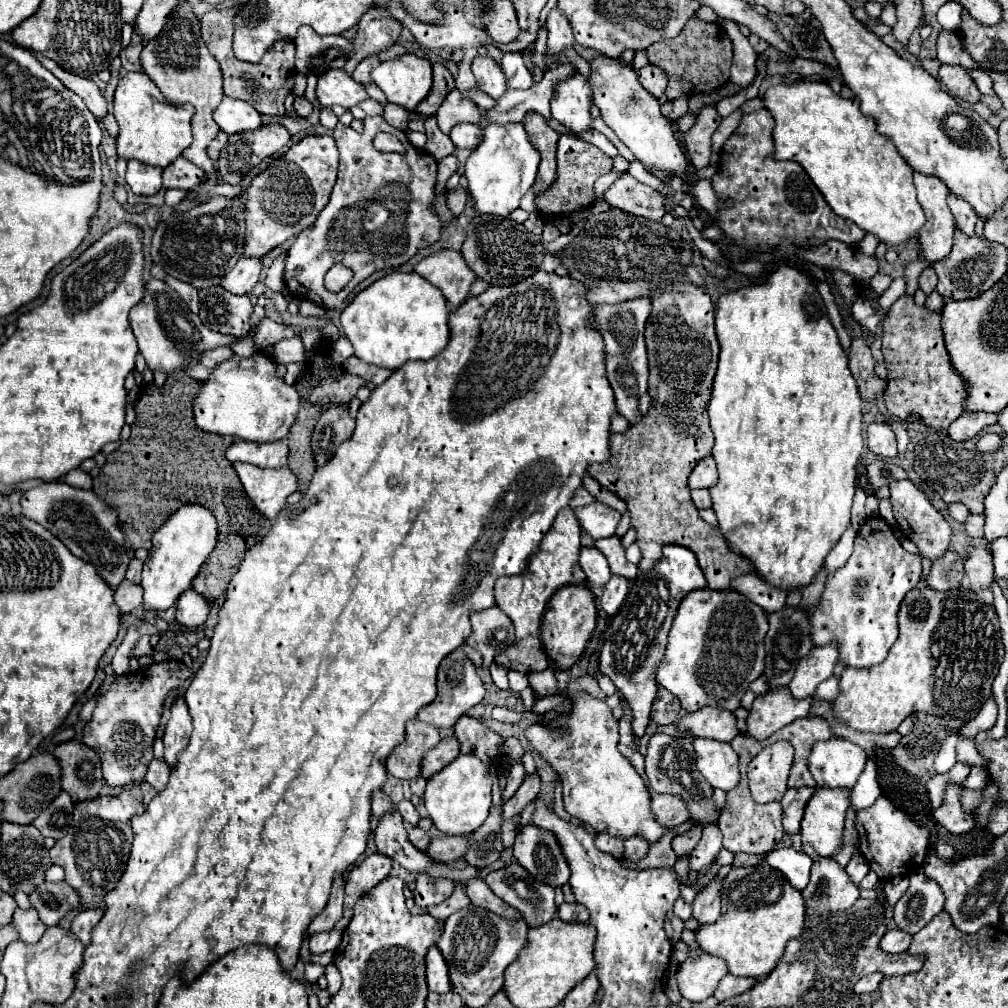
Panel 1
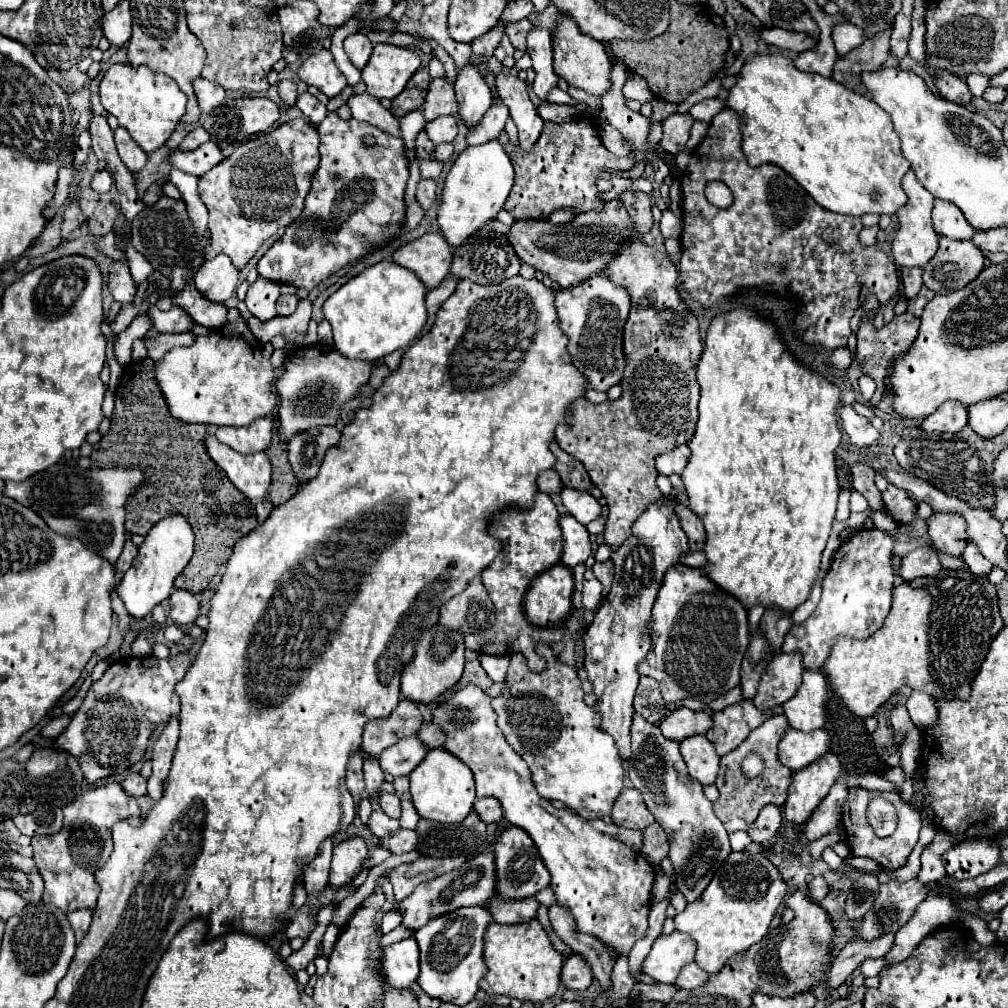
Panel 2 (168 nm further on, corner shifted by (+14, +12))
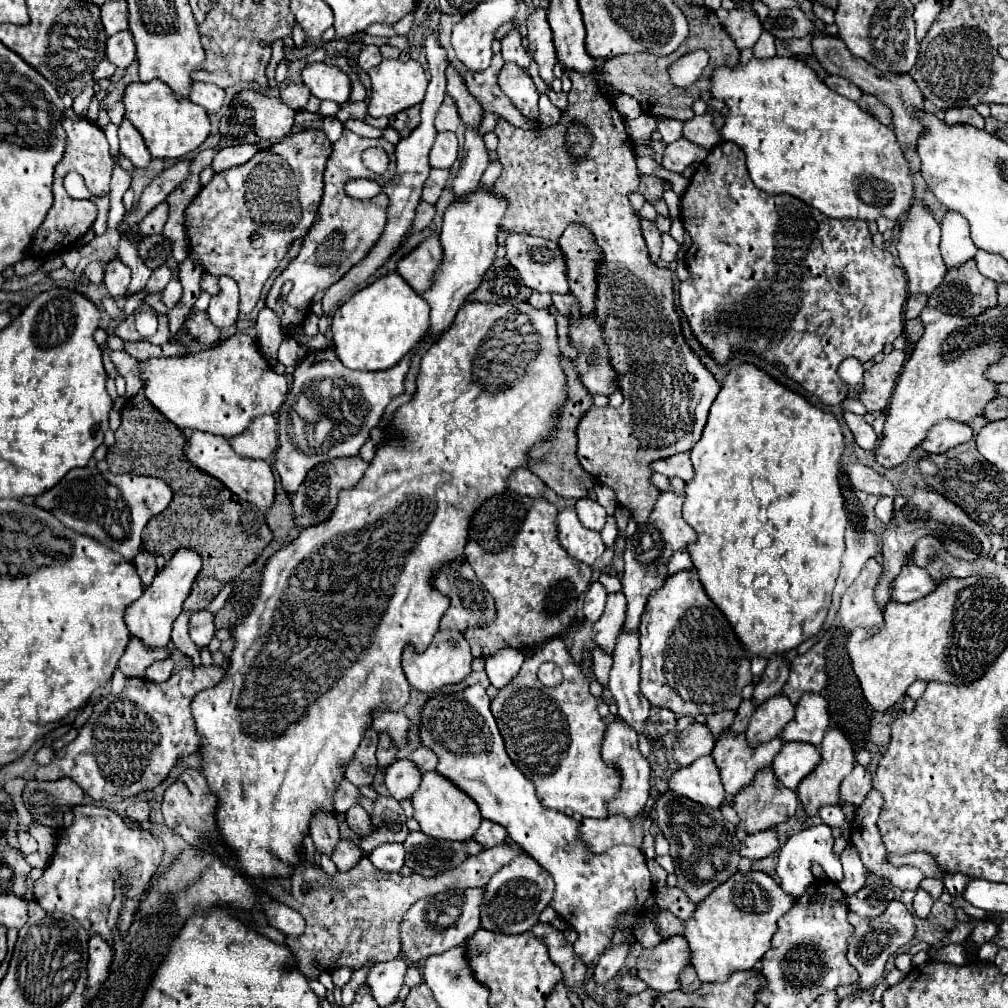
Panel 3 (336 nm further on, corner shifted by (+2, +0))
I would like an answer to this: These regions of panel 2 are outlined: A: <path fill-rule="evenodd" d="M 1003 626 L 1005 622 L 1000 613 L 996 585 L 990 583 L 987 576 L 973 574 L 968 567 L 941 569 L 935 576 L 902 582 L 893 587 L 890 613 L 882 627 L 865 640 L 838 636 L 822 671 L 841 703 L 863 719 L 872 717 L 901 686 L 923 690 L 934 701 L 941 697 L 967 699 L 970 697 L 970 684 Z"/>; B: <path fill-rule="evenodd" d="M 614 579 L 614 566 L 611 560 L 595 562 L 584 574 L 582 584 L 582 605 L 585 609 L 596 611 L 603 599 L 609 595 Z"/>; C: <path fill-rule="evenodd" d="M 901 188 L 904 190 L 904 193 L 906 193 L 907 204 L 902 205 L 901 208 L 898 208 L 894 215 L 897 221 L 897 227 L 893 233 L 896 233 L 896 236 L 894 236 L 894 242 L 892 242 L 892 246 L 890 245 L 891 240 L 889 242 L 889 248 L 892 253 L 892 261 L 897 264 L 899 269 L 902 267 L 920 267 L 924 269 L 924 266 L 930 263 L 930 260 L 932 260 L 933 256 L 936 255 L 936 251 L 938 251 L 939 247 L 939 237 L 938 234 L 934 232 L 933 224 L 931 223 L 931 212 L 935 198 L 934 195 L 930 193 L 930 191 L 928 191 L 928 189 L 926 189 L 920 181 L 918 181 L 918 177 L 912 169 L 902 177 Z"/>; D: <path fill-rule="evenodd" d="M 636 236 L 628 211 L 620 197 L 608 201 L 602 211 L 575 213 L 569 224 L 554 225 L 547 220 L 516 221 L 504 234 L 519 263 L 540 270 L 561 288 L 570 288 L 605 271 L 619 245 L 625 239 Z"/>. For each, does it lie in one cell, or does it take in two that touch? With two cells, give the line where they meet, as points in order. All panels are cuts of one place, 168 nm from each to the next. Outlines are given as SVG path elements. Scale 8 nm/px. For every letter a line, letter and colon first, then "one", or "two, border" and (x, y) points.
A: one
B: two, border (591, 569), (593, 575), (601, 583), (602, 599)
C: one
D: one

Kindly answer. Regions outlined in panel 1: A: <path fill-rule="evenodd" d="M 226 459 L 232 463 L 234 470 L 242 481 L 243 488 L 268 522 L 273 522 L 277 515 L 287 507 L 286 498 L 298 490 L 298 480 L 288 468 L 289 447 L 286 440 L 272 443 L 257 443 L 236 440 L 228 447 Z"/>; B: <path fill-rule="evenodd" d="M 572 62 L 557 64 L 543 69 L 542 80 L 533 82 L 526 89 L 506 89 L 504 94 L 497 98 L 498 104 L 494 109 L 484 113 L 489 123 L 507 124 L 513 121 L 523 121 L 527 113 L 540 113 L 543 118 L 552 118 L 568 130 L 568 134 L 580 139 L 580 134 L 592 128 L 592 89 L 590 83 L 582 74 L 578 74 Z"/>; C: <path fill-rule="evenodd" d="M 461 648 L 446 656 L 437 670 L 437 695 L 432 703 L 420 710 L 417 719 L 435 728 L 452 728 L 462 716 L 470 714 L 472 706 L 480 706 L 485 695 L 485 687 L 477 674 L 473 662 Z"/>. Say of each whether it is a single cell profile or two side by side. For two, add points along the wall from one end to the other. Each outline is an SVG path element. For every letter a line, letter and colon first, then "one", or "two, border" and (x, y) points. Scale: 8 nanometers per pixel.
A: two, border (232, 463), (244, 461), (270, 468), (286, 465)
B: two, border (577, 74), (565, 79), (554, 90), (548, 103), (551, 117)
C: one

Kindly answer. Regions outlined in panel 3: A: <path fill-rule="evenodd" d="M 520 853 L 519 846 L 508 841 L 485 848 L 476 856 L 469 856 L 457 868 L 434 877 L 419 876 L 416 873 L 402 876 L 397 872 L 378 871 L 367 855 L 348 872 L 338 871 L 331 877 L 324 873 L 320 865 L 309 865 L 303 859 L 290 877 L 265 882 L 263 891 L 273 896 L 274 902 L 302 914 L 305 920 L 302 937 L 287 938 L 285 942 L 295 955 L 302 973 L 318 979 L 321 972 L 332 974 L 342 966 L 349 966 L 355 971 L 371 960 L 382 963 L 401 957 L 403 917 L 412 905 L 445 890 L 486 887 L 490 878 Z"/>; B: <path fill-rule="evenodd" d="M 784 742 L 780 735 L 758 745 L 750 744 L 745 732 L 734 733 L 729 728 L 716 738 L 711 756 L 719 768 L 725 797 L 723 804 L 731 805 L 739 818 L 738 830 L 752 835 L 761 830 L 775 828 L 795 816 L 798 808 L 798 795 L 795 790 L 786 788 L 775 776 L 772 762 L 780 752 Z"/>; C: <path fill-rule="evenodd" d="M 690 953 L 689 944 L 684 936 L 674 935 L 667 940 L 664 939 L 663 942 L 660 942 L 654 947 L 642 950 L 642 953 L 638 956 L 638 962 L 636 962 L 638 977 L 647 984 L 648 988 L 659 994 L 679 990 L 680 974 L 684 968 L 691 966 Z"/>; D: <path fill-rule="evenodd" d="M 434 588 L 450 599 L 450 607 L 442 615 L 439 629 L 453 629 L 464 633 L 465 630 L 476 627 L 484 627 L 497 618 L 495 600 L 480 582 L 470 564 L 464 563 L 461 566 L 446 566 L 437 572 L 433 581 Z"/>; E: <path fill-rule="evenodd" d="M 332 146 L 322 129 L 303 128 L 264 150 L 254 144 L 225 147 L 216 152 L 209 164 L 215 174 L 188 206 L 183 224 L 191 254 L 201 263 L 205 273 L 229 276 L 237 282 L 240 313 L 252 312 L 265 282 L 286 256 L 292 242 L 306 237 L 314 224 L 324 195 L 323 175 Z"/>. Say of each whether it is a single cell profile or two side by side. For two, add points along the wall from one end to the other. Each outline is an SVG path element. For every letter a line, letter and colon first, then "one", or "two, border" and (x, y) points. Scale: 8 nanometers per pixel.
A: one
B: two, border (771, 765), (762, 767), (753, 776), (752, 780), (732, 798), (731, 804)
C: one
D: one
E: two, border (260, 150), (243, 164), (215, 173)

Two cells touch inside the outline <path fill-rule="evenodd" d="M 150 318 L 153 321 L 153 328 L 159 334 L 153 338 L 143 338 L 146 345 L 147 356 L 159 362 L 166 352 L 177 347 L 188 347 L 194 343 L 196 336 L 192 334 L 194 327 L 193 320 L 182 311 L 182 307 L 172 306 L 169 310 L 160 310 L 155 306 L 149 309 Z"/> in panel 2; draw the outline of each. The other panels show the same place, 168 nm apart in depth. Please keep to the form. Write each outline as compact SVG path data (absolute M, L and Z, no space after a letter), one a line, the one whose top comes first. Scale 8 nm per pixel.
M155 306L149 309L150 318L153 321L153 328L158 333L181 333L191 331L194 327L193 320L182 311L182 307L172 306L169 310L160 310Z
M192 331L181 333L159 333L153 338L143 338L146 345L147 356L154 360L154 363L159 362L166 352L177 347L188 347L194 343L196 336Z

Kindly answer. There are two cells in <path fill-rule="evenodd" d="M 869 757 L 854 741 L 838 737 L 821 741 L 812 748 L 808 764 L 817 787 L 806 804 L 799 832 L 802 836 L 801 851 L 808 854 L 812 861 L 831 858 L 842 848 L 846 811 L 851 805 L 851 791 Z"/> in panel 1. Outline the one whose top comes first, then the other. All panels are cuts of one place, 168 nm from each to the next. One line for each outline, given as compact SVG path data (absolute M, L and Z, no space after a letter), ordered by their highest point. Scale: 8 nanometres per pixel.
M832 737L814 745L808 764L817 787L852 791L869 757L854 741Z
M816 787L816 791L810 797L806 804L799 833L802 836L801 851L808 854L812 861L831 858L842 848L846 811L851 805L850 796L851 791L847 791L845 788Z

